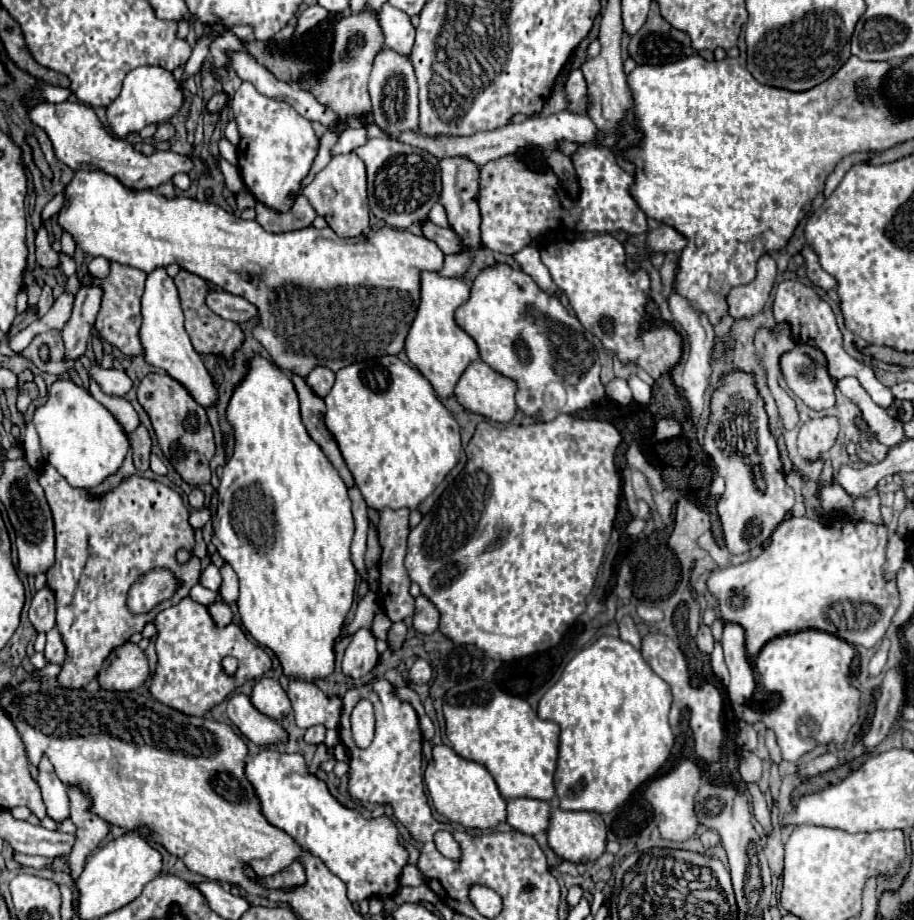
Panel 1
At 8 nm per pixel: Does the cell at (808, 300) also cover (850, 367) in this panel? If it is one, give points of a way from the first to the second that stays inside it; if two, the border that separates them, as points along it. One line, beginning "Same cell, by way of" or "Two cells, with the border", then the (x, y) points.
Same cell, by way of (815, 313), (830, 356)

